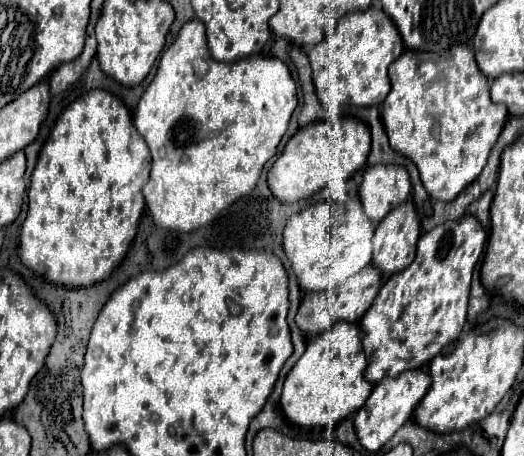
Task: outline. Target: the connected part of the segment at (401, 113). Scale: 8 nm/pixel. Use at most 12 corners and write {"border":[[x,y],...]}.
{"border":[[468,45],[388,69],[390,147],[430,197],[484,169],[508,113]]}

